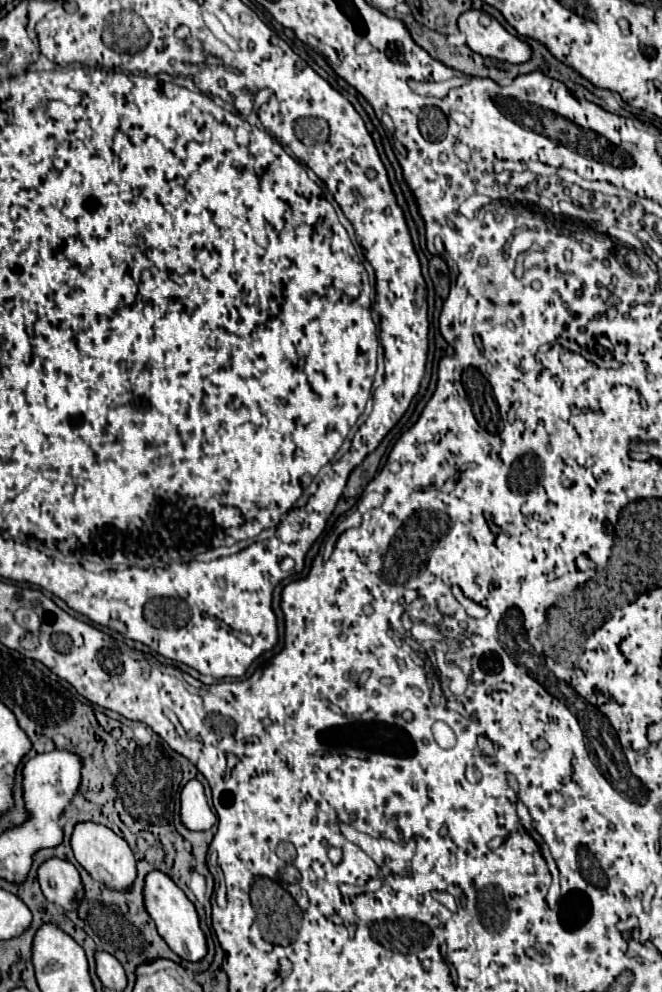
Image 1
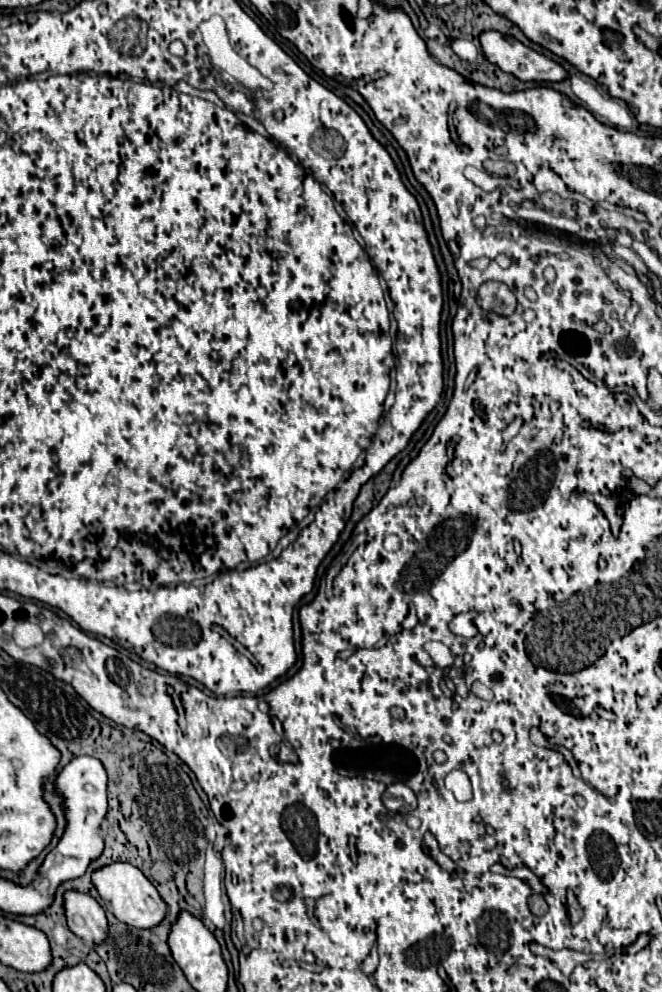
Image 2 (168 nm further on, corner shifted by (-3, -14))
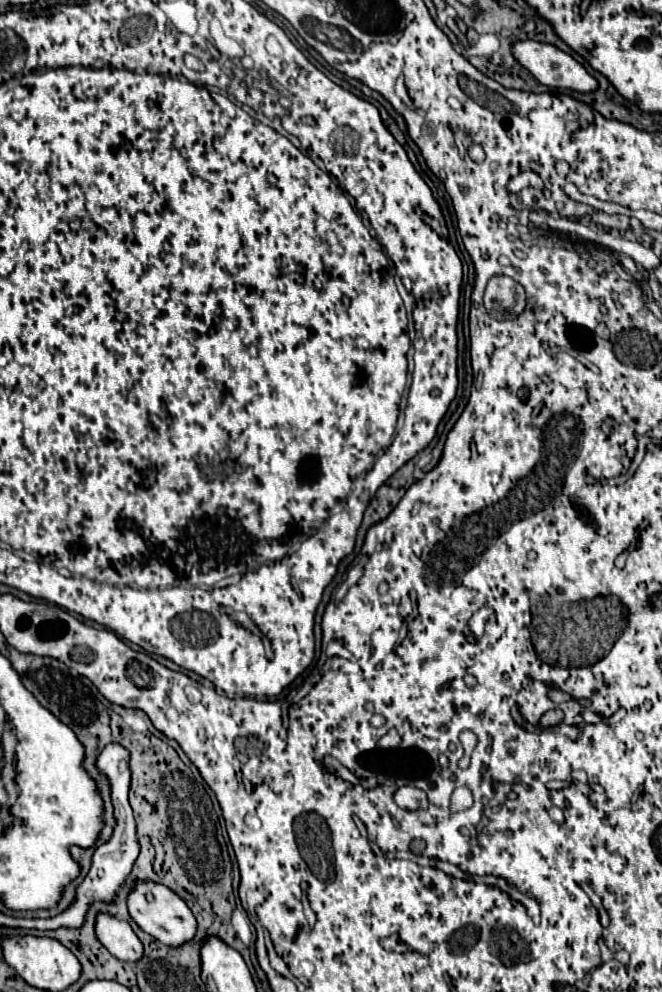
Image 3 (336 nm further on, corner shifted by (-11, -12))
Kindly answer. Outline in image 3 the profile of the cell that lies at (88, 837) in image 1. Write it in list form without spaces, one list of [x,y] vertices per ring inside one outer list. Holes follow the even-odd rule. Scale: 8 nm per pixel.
[[[138,881],[136,889],[128,895],[128,911],[142,931],[150,933],[154,939],[168,947],[180,947],[188,943],[190,939],[194,939],[198,929],[196,917],[192,915],[188,905],[164,885],[144,885],[144,881]]]

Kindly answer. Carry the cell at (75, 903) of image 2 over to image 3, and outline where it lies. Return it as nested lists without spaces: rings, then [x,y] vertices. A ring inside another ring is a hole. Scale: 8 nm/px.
[[[100,913],[96,919],[96,935],[100,943],[120,961],[136,963],[144,957],[144,945],[126,921]]]

